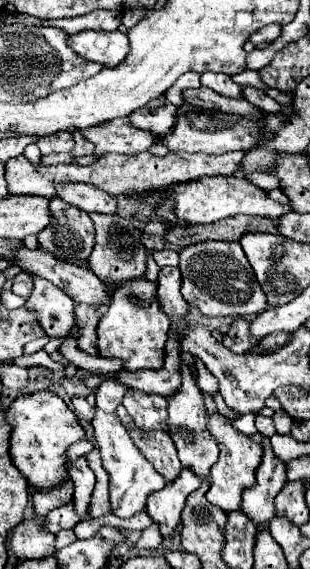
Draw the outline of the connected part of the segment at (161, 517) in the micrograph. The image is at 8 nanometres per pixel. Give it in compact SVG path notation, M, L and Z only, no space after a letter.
M182 468L180 476L172 484L166 484L162 492L156 492L148 498L146 512L152 522L158 524L162 538L170 538L176 532L186 496L196 488L200 488L200 478L190 468Z

